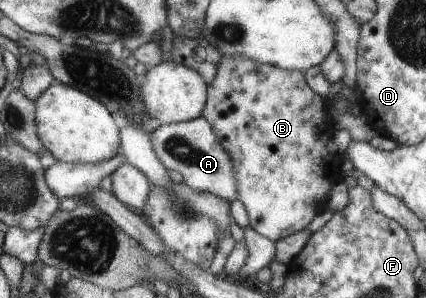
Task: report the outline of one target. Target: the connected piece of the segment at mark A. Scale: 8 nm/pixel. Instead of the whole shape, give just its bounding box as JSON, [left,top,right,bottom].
[150,115,238,203]

